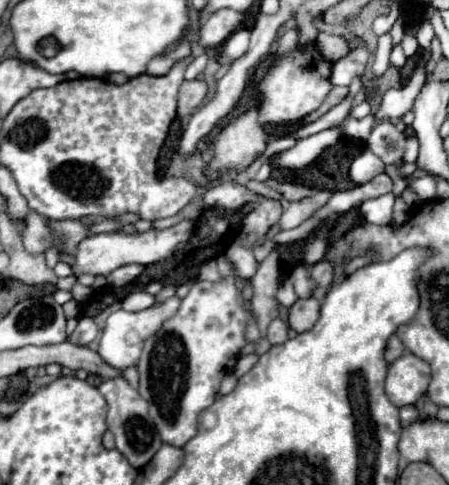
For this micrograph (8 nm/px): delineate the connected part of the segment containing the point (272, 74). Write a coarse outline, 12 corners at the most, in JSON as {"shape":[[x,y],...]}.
{"shape":[[298,31],[278,39],[260,81],[260,123],[296,123],[332,89],[328,63]]}

